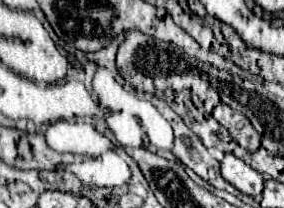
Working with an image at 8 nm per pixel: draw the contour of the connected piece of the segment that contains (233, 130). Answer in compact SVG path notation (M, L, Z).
M219 104L215 110L213 110L213 116L215 120L227 128L227 132L231 134L231 138L245 150L249 152L255 152L261 144L261 138L257 134L257 130L251 126L251 122L237 110L229 108L227 104Z

